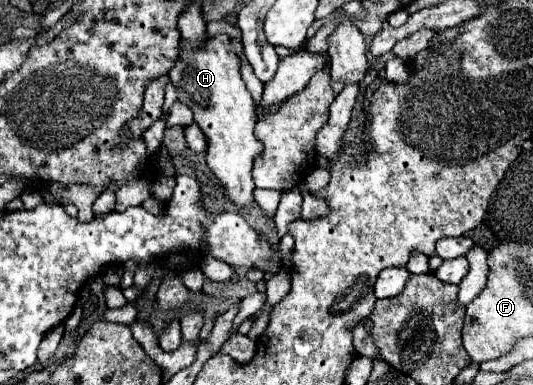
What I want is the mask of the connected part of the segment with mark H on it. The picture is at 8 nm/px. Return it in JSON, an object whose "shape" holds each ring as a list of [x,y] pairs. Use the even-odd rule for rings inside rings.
{"shape":[[[221,34],[221,36],[215,36],[215,38],[207,38],[199,48],[201,50],[197,50],[197,52],[187,52],[185,46],[181,46],[179,60],[171,68],[169,76],[173,74],[171,78],[177,86],[179,100],[193,110],[195,122],[199,124],[199,128],[207,136],[207,142],[209,142],[207,144],[207,166],[215,174],[215,178],[219,180],[225,198],[229,202],[237,204],[239,208],[245,208],[245,206],[253,204],[255,184],[253,184],[253,178],[251,178],[251,168],[253,168],[255,158],[261,152],[261,144],[253,134],[253,128],[255,128],[255,122],[257,122],[257,112],[255,112],[257,106],[255,106],[255,102],[251,102],[251,94],[249,94],[249,90],[247,90],[247,86],[245,86],[245,82],[239,74],[239,58],[229,52],[229,36]]]}

